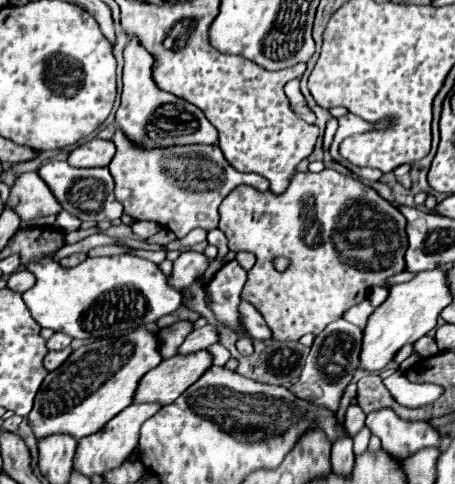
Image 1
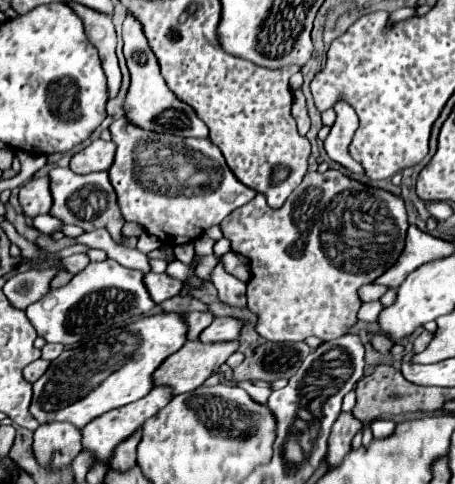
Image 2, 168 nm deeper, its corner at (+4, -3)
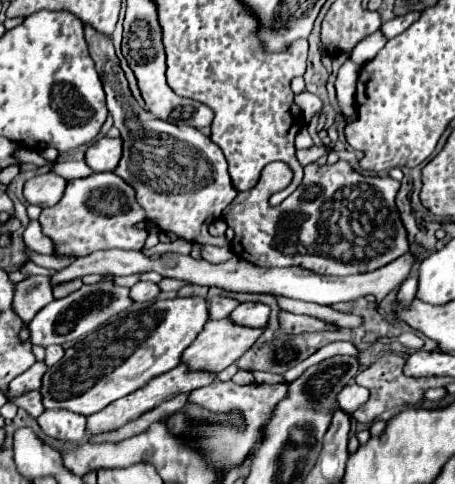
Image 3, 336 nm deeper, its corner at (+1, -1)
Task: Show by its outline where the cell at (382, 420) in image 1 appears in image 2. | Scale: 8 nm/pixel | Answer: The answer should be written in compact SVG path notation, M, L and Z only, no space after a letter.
M376 419L370 427L372 427L372 433L374 433L374 439L382 439L386 435L392 435L394 431L394 421L388 421L388 419Z

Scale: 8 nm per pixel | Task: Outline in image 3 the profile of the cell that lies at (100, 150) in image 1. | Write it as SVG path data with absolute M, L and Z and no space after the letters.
M103 137L95 141L85 153L85 163L93 171L113 171L119 159L121 159L121 139Z

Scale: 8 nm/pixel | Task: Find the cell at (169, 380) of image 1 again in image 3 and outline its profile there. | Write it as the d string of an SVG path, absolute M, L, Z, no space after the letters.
M227 319L221 321L207 321L205 329L197 335L197 341L193 341L193 345L189 345L189 349L183 351L181 363L189 367L189 371L205 371L205 373L219 373L223 371L227 365L235 363L255 341L257 337L263 333L263 329L249 329L249 327L237 327Z

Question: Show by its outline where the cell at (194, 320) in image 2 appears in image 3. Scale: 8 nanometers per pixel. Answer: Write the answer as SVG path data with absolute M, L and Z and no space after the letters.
M213 297L213 299L207 299L207 307L209 307L209 319L225 319L233 307L237 307L239 301L235 299L227 299L227 297Z

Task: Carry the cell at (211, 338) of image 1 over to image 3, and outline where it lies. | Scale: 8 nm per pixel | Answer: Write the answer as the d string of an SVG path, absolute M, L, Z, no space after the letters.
M239 303L231 315L229 321L241 327L253 327L253 329L263 329L269 317L269 307L263 303Z

